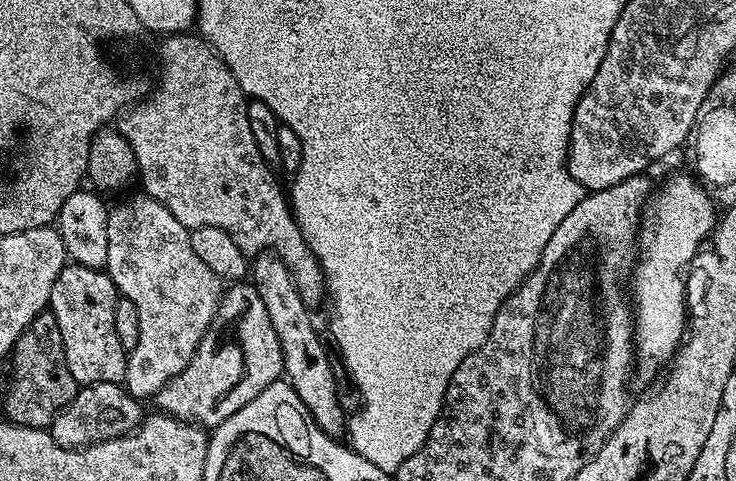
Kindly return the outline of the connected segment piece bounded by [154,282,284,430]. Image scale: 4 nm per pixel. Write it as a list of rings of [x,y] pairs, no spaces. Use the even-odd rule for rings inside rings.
[[[232,282],[223,289],[212,325],[200,337],[195,354],[181,372],[157,390],[154,403],[165,416],[211,430],[283,376],[282,346],[258,290],[251,282]]]

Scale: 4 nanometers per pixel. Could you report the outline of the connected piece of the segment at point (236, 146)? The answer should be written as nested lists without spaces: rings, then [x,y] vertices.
[[[168,34],[161,40],[164,41],[160,44],[160,80],[158,76],[154,87],[149,91],[147,97],[131,105],[118,120],[118,131],[125,137],[133,150],[134,158],[136,159],[138,180],[144,183],[143,191],[151,196],[153,200],[157,200],[162,206],[166,206],[166,210],[170,210],[170,214],[174,214],[174,218],[178,218],[178,222],[182,222],[185,226],[213,224],[215,228],[226,230],[226,234],[230,234],[230,238],[232,238],[246,254],[274,250],[276,255],[282,258],[282,262],[292,275],[294,286],[298,290],[298,294],[301,298],[304,299],[304,303],[312,306],[315,305],[315,300],[321,299],[323,301],[326,296],[324,271],[320,269],[320,263],[314,258],[310,246],[302,238],[300,225],[297,224],[296,217],[292,214],[289,201],[286,199],[285,191],[283,194],[280,190],[280,186],[276,182],[275,176],[272,174],[273,169],[265,163],[262,154],[258,150],[258,142],[254,142],[254,134],[250,134],[250,122],[246,118],[246,110],[248,109],[246,97],[244,91],[238,86],[236,79],[232,77],[231,70],[229,70],[223,60],[216,55],[215,51],[213,51],[199,35]]]

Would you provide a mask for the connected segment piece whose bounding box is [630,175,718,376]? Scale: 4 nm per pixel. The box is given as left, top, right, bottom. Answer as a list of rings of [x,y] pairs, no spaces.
[[[672,176],[651,193],[638,228],[638,259],[631,269],[630,300],[634,305],[634,364],[644,376],[654,375],[659,364],[667,365],[684,339],[686,269],[700,241],[718,220],[718,208],[716,212],[709,193],[700,192],[701,185],[689,176]]]

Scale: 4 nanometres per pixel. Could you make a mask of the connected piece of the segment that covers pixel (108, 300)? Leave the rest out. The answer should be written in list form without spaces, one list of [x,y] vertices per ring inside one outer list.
[[[65,263],[52,287],[48,308],[56,319],[60,345],[64,348],[66,366],[77,385],[120,384],[126,374],[128,358],[114,330],[114,306],[118,293],[107,271],[81,264]]]

